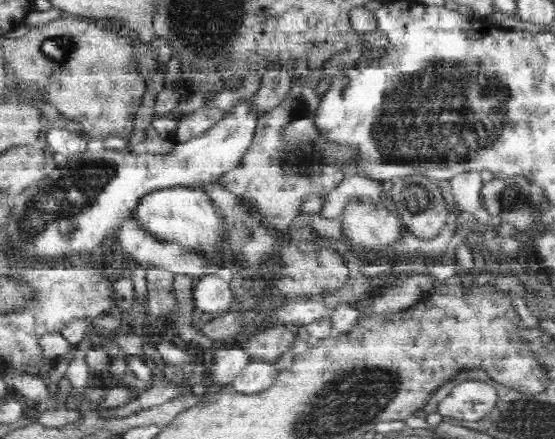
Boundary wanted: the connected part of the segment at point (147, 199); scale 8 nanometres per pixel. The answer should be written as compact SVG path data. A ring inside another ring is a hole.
M171 187L164 190L156 190L142 197L134 214L136 223L140 229L147 230L158 240L176 243L191 252L197 252L199 256L214 256L218 258L218 242L224 234L220 220L214 214L214 208L210 206L210 196L200 187Z

